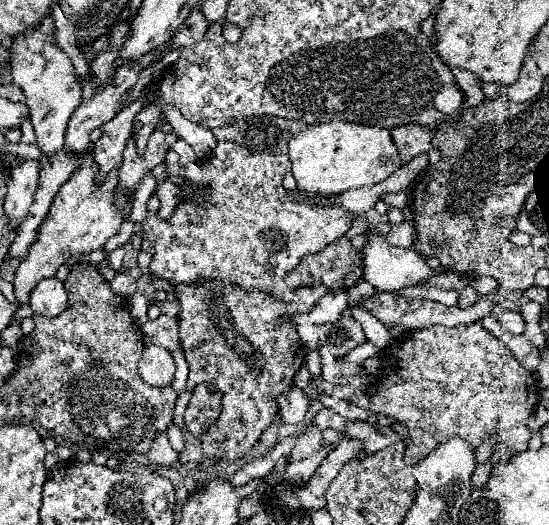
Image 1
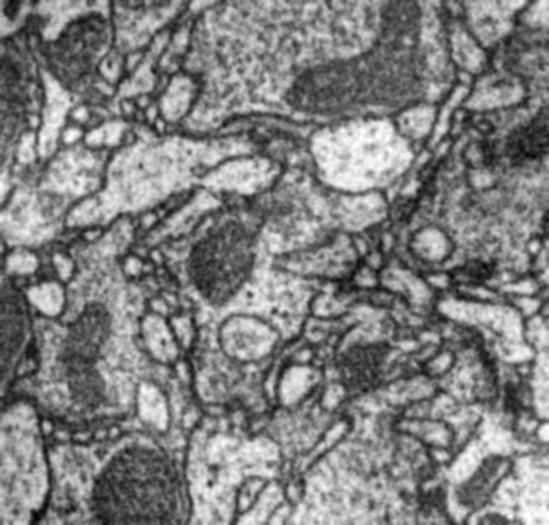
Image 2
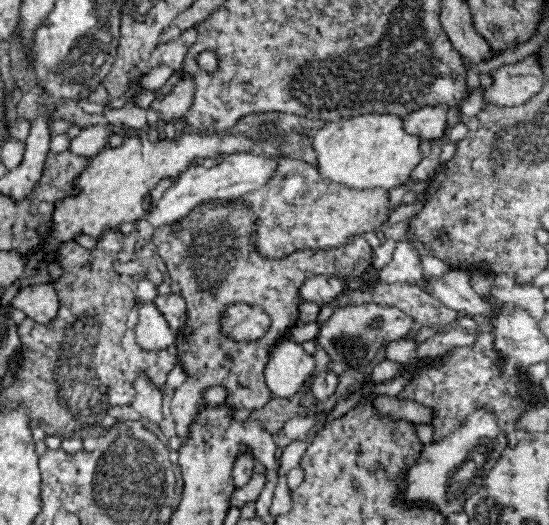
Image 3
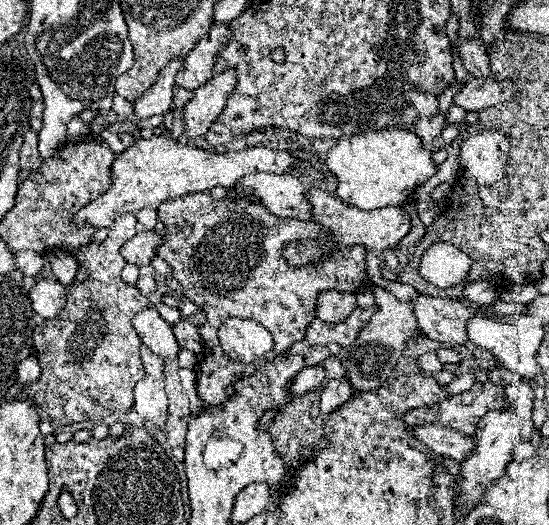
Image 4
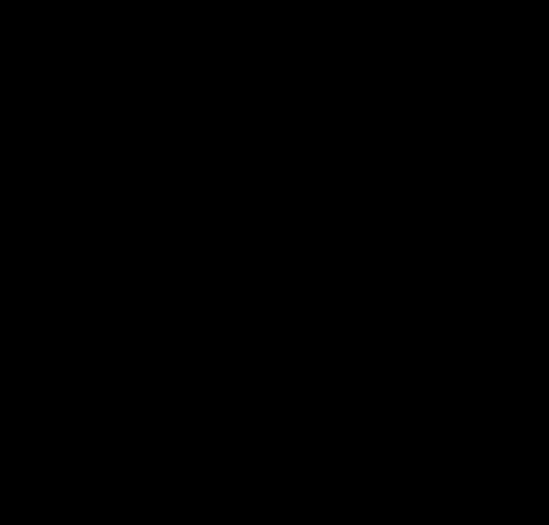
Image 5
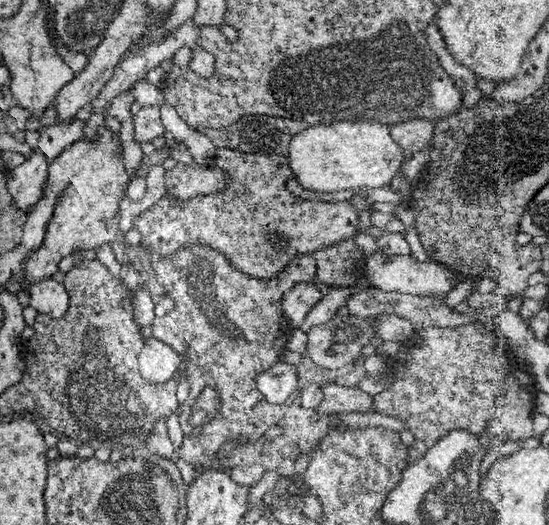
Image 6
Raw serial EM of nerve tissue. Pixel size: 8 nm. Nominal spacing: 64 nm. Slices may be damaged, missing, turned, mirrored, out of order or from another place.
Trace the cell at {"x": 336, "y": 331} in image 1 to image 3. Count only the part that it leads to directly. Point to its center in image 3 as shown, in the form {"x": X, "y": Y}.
{"x": 354, "y": 335}

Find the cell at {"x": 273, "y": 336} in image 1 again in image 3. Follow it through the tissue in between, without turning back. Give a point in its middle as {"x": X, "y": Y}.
{"x": 217, "y": 262}

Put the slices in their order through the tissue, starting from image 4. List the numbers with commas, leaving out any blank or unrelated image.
4, 2, 3, 6, 1

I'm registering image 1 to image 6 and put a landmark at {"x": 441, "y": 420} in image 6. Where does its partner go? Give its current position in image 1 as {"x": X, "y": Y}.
{"x": 443, "y": 419}

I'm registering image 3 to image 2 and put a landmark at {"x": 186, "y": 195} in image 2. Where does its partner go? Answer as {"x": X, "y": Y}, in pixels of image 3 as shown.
{"x": 179, "y": 177}

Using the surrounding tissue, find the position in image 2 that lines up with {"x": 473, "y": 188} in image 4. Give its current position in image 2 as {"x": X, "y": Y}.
{"x": 457, "y": 171}

